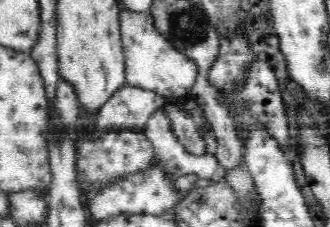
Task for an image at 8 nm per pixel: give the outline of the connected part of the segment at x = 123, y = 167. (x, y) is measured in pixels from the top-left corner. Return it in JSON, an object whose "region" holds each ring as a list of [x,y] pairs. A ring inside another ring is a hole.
{"region":[[[141,131],[110,133],[98,140],[88,134],[77,142],[77,149],[78,182],[84,191],[87,189],[89,181],[111,181],[113,177],[119,177],[125,173],[135,173],[137,169],[147,167],[149,161],[154,157],[153,146]]]}

